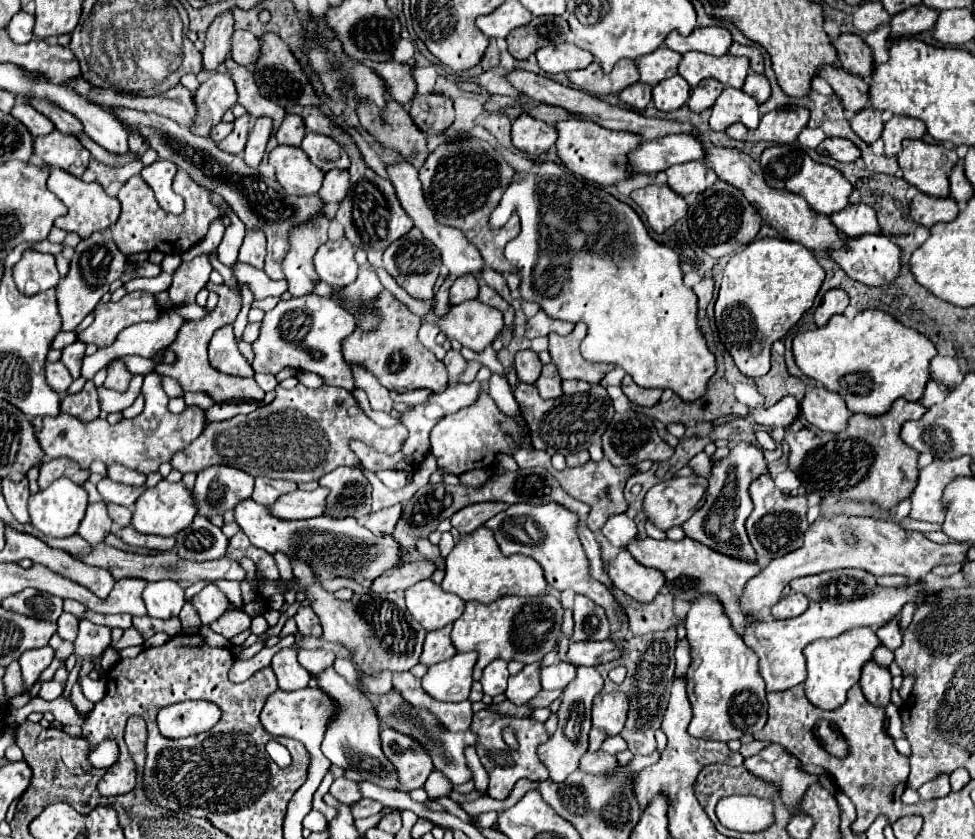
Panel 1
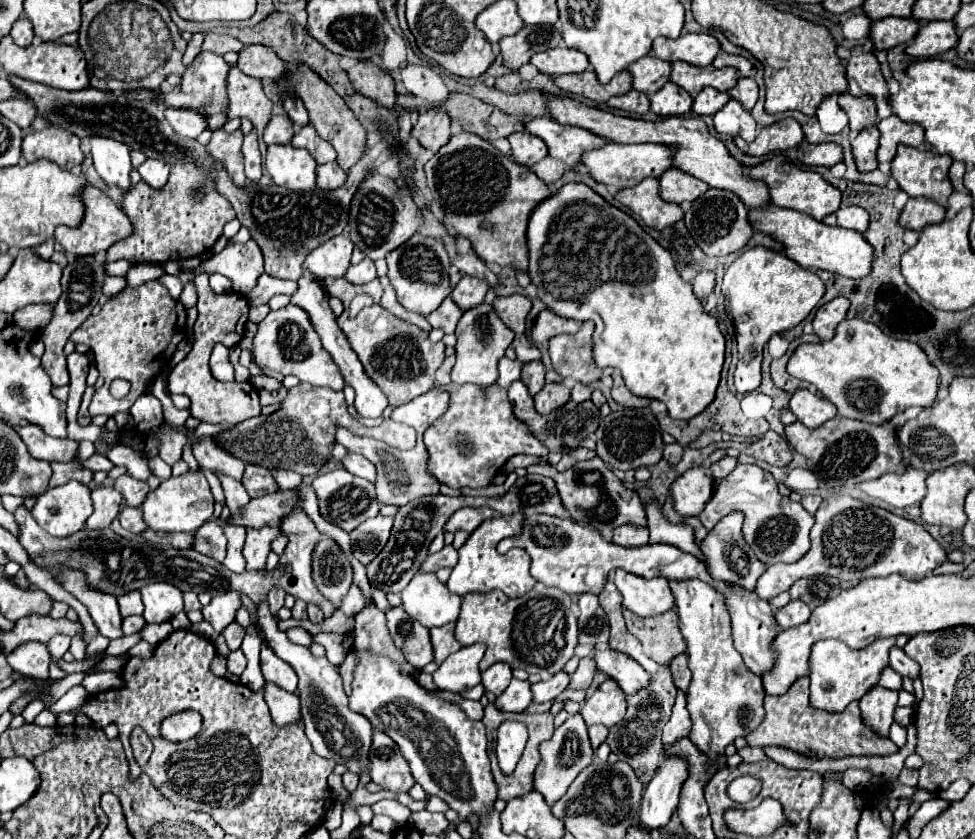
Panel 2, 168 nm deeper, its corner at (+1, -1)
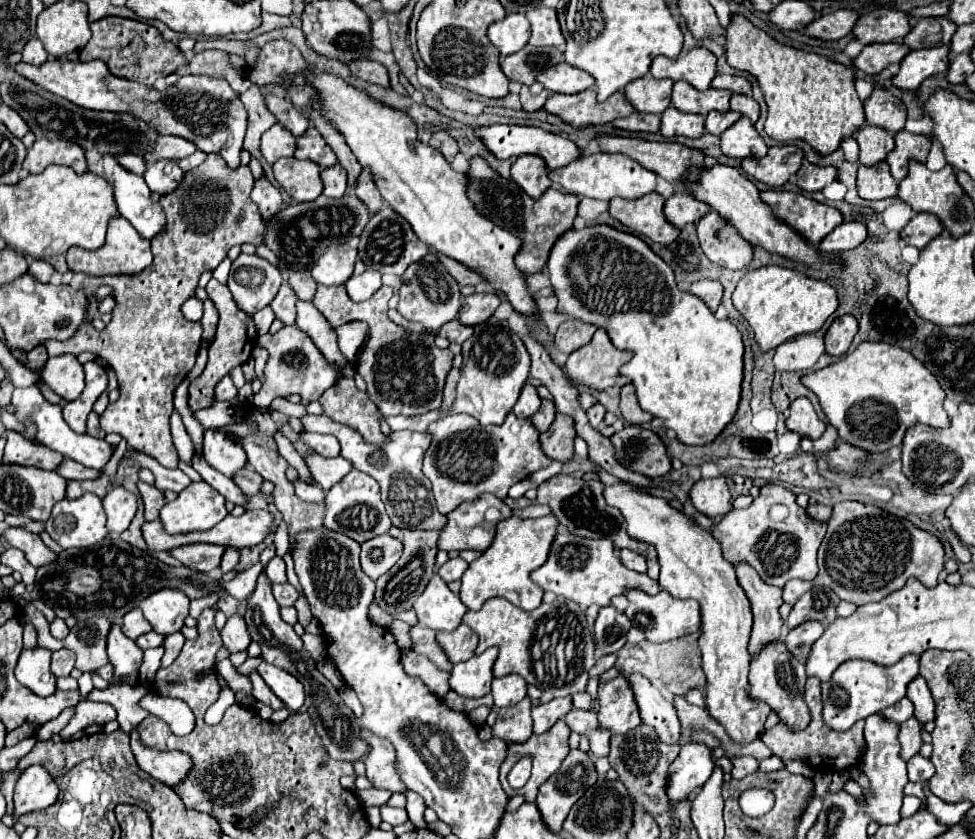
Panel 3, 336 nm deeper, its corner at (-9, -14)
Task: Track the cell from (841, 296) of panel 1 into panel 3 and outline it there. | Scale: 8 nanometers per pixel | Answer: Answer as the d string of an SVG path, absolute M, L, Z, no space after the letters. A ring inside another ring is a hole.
M846 314L846 316L836 318L830 324L830 328L828 328L826 336L824 336L826 354L830 354L830 356L842 356L842 354L846 354L846 350L850 348L852 338L854 338L856 332L858 332L858 322L856 322L854 316Z

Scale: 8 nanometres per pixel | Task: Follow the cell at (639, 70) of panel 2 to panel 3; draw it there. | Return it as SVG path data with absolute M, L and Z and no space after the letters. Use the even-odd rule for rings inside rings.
M644 76L640 80L630 82L624 88L626 102L632 104L636 112L642 114L662 114L670 106L670 90L672 80L656 80L650 76Z

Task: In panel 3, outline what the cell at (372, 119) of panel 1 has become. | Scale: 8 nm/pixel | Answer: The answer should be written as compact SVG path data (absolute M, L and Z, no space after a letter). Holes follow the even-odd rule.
M358 58L358 60L348 62L348 68L350 68L350 72L354 76L358 76L358 78L362 78L366 82L374 82L374 84L380 84L380 86L390 86L388 72L378 62L372 62L372 60L366 60L366 58Z

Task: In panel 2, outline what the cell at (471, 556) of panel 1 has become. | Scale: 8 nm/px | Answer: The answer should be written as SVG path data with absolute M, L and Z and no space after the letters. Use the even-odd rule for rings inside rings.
M514 513L508 517L496 517L496 519L486 519L480 523L476 531L470 533L468 541L458 549L458 563L452 569L452 575L448 579L448 589L456 595L466 595L466 593L488 593L494 589L500 589L506 593L510 599L520 597L528 593L534 585L536 579L530 575L530 555L524 549L510 549L506 555L500 555L496 551L496 545L504 537L512 537L520 529L520 521L524 515Z

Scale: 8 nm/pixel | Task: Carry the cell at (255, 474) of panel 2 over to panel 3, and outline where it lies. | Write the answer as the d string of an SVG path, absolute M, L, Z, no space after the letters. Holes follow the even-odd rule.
M242 468L242 470L238 470L234 476L232 476L232 480L234 480L234 484L244 492L244 494L248 494L248 496L252 496L252 494L258 494L260 492L260 484L262 484L262 476L254 470L254 468Z

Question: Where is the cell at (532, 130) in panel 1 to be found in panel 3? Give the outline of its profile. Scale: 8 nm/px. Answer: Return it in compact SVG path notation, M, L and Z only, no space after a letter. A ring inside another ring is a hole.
M528 154L514 160L510 176L534 200L538 200L550 188L546 164L540 158L534 158Z

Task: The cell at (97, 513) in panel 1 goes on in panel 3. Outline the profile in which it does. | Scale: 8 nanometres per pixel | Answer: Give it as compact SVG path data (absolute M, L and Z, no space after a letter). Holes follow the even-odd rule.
M112 486L102 502L108 516L108 530L122 534L136 514L136 496L122 486Z

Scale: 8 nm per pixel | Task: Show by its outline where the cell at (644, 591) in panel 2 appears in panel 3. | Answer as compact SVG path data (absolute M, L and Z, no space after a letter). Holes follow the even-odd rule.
M630 590L626 594L628 598L628 608L626 608L626 616L630 618L632 626L640 628L644 634L646 634L646 640L648 642L668 642L668 640L674 640L674 638L680 638L680 636L686 636L686 634L694 634L694 632L700 632L702 628L702 622L700 622L700 606L696 600L676 600L672 598L666 590L658 592L656 596L648 596L640 590ZM640 614L648 616L650 618L650 626L640 626Z

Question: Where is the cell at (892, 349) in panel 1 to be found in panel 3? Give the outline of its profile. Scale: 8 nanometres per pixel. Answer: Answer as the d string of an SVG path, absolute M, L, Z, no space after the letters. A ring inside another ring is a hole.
M862 342L852 354L842 356L836 364L802 376L802 384L818 396L828 424L832 424L838 430L840 440L858 446L866 452L884 452L898 446L902 442L904 432L914 424L928 424L934 428L950 426L950 418L942 408L944 390L940 388L938 380L908 350L892 344Z

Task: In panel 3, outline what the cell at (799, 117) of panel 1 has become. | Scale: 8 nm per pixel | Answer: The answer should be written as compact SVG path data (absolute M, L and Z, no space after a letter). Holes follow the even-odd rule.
M776 146L770 148L764 158L744 158L742 170L756 178L758 182L780 188L788 182L792 174L798 172L802 164L802 150L796 146Z

